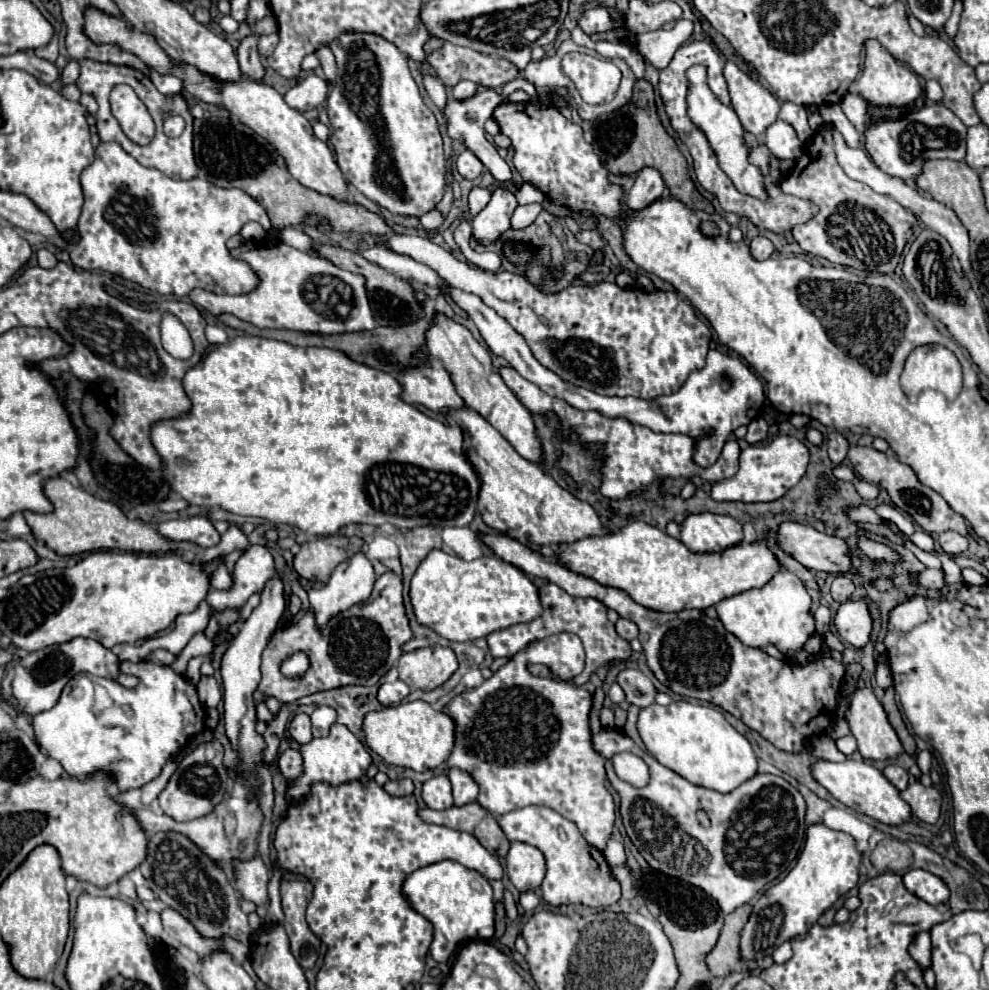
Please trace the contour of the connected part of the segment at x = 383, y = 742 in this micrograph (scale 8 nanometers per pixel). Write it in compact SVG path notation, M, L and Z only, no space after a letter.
M421 700L367 712L363 720L365 744L375 754L379 754L387 764L413 768L417 772L433 770L447 760L447 754L451 754L451 746L455 742L453 728L455 724L451 718L447 718L445 712L437 712Z

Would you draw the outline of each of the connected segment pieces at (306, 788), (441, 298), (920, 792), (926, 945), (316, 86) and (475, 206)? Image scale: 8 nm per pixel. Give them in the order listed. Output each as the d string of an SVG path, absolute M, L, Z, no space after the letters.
M339 724L331 726L329 736L313 738L309 744L303 744L299 748L299 752L303 756L303 774L299 778L291 780L291 786L287 786L287 790L285 790L287 804L301 804L311 794L311 786L315 782L327 782L331 786L339 786L345 782L359 780L371 766L371 756L367 752L365 744L361 740L357 740L345 726L339 726Z
M439 292L437 298L435 298L435 302L433 302L433 314L439 314L439 312L447 314L449 318L453 316L453 310L451 310L451 306L445 302L445 294L443 294L443 292Z
M911 782L907 786L907 790L901 792L901 798L911 806L913 814L927 822L927 824L935 824L939 818L939 810L941 810L941 794L931 786L923 786L921 782Z
M929 932L915 934L915 938L913 938L911 946L909 946L909 954L913 956L913 960L921 968L929 968L931 966L931 938L929 938Z
M309 74L285 94L285 102L299 112L307 112L321 106L327 100L327 92L329 92L327 82L317 74Z
M475 186L475 188L471 190L471 194L469 194L469 214L471 214L471 216L477 216L477 214L487 206L489 198L491 198L491 192L489 192L487 188Z

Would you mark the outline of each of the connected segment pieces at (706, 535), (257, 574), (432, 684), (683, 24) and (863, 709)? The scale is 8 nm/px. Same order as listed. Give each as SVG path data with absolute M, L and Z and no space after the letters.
M691 514L683 522L681 542L697 554L725 552L743 542L743 524L731 516Z
M249 546L247 556L241 556L235 562L231 588L211 590L207 594L207 602L215 612L241 610L251 594L263 592L267 580L271 580L273 574L273 556L269 554L269 550L265 546Z
M431 646L405 652L399 658L399 678L413 688L435 690L457 670L457 658L451 648Z
M677 20L671 30L655 30L637 36L637 52L655 70L663 70L677 48L693 34L693 20Z
M857 688L853 692L847 722L863 758L889 760L903 752L903 746L871 688Z

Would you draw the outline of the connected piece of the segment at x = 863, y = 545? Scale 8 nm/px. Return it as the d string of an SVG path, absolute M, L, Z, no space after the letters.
M859 536L857 538L857 548L861 550L863 556L867 556L871 562L887 562L887 564L895 564L901 560L901 556L887 544L877 542L873 538L867 536Z

